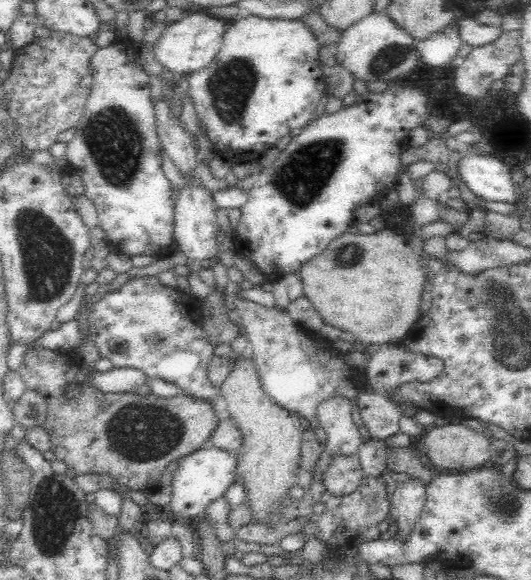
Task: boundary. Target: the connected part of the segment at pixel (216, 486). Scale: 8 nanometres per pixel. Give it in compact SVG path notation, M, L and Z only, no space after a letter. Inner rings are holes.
M214 445L211 448L199 448L182 458L178 469L173 473L172 496L170 504L164 509L166 516L173 520L190 524L194 518L205 514L210 505L226 492L236 481L237 461L235 452L220 450Z

